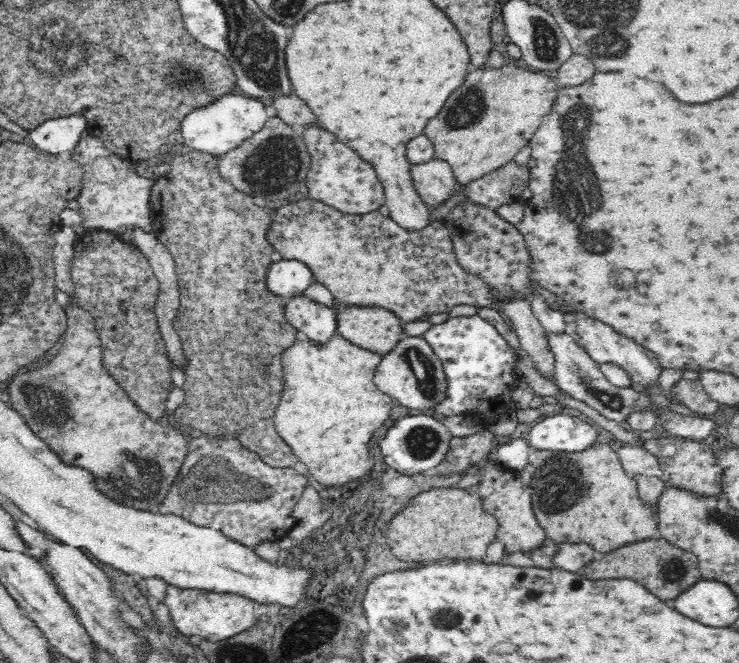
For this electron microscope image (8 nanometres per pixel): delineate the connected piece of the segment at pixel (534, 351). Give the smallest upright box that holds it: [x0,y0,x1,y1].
[502,298,555,378]

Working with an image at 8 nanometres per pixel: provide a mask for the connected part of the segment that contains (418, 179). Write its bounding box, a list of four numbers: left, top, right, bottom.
[410,158,458,208]

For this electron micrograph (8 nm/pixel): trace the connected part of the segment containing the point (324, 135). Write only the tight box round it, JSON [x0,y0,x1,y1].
[300,124,385,215]

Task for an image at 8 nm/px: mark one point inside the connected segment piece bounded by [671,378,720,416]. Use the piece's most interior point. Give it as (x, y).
(691, 393)

